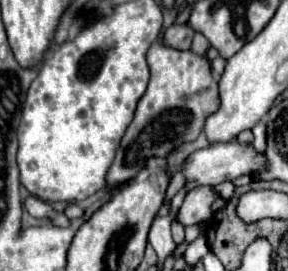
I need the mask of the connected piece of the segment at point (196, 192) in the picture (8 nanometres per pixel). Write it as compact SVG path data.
M199 185L199 187L191 189L177 213L177 219L185 227L199 223L199 221L209 221L213 217L211 205L217 197L219 197L219 193L215 191L213 185Z

